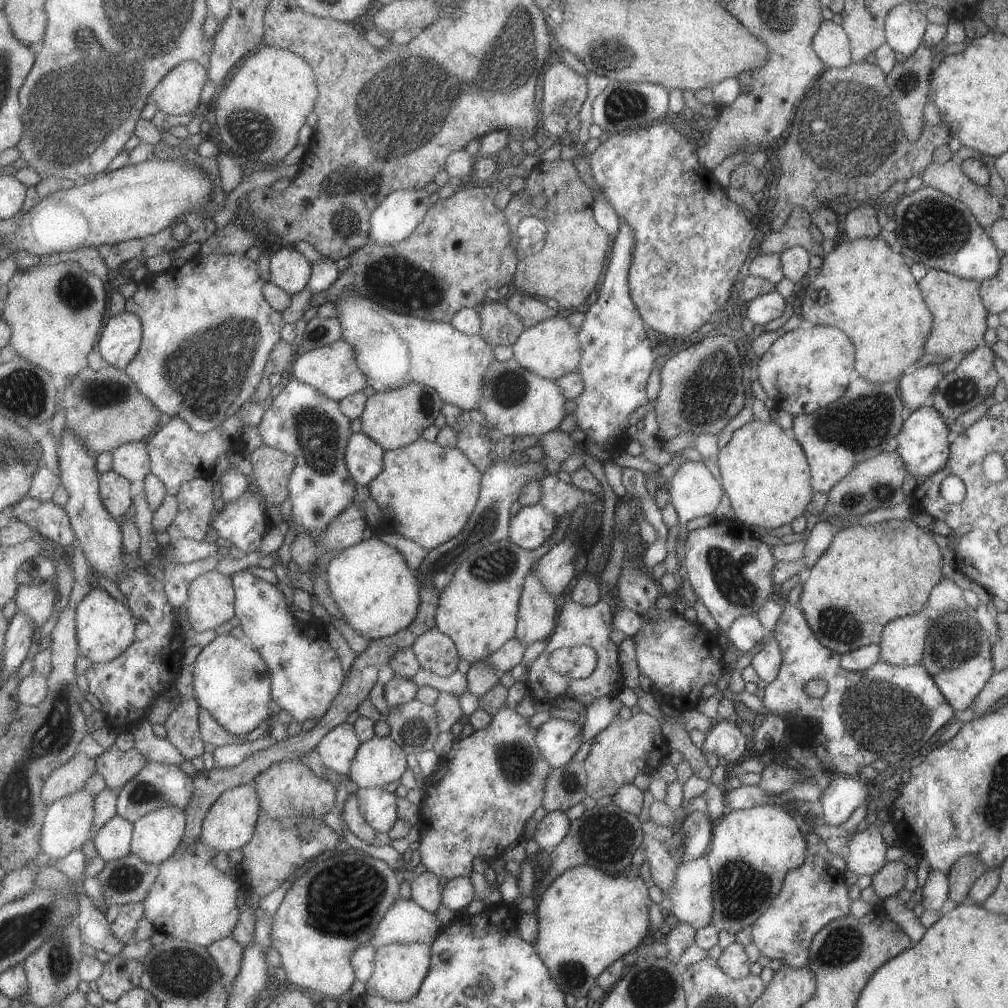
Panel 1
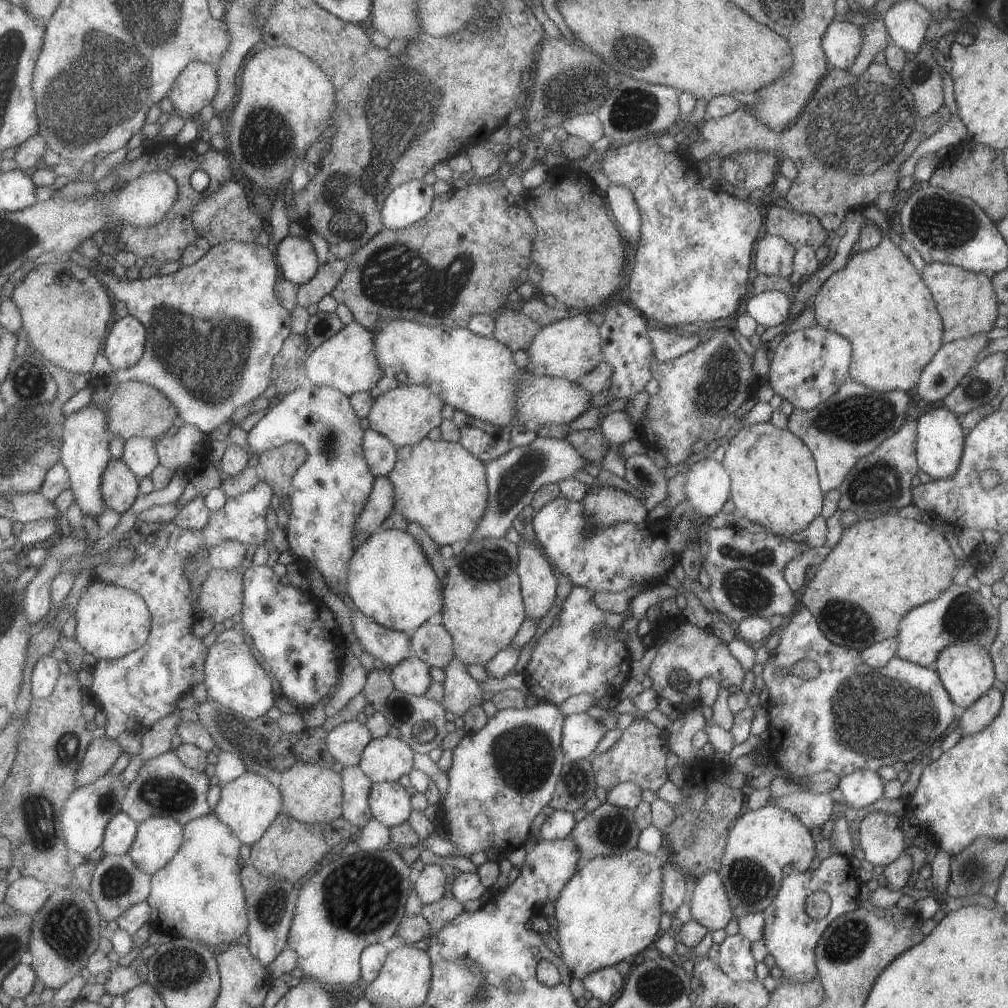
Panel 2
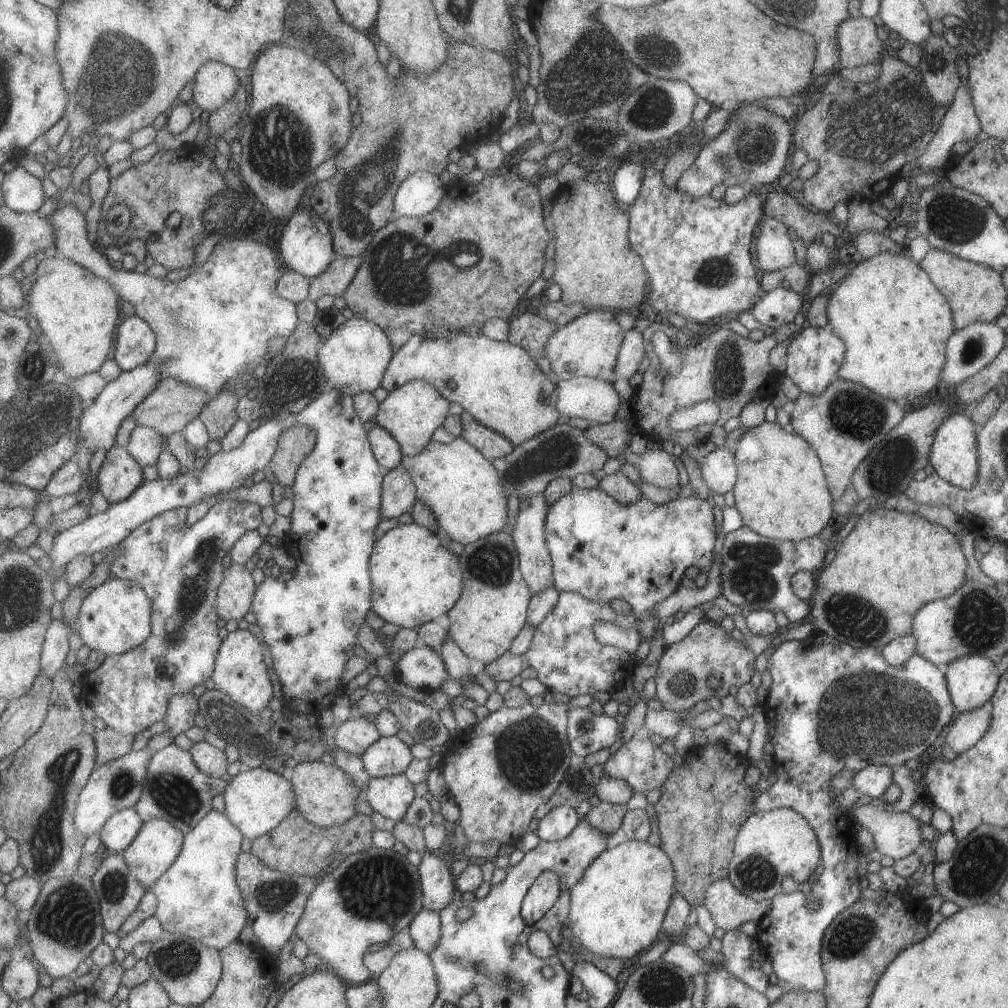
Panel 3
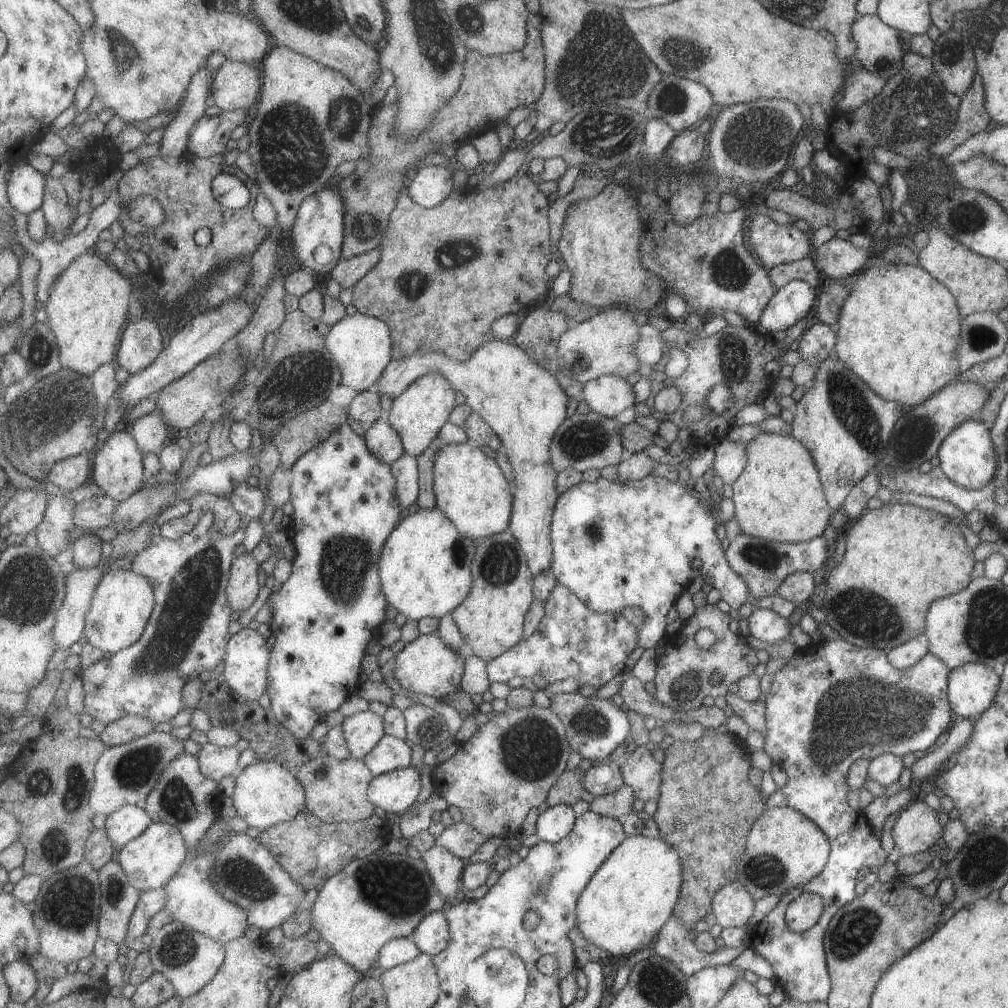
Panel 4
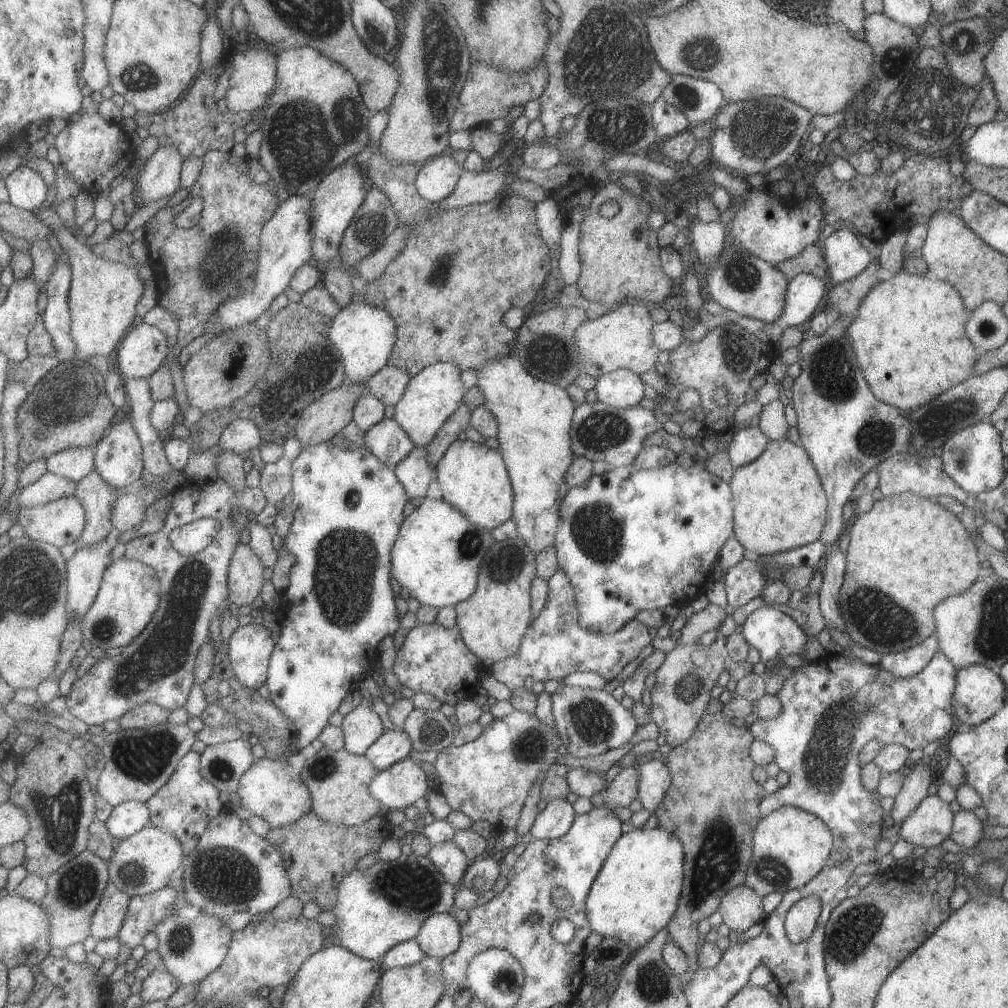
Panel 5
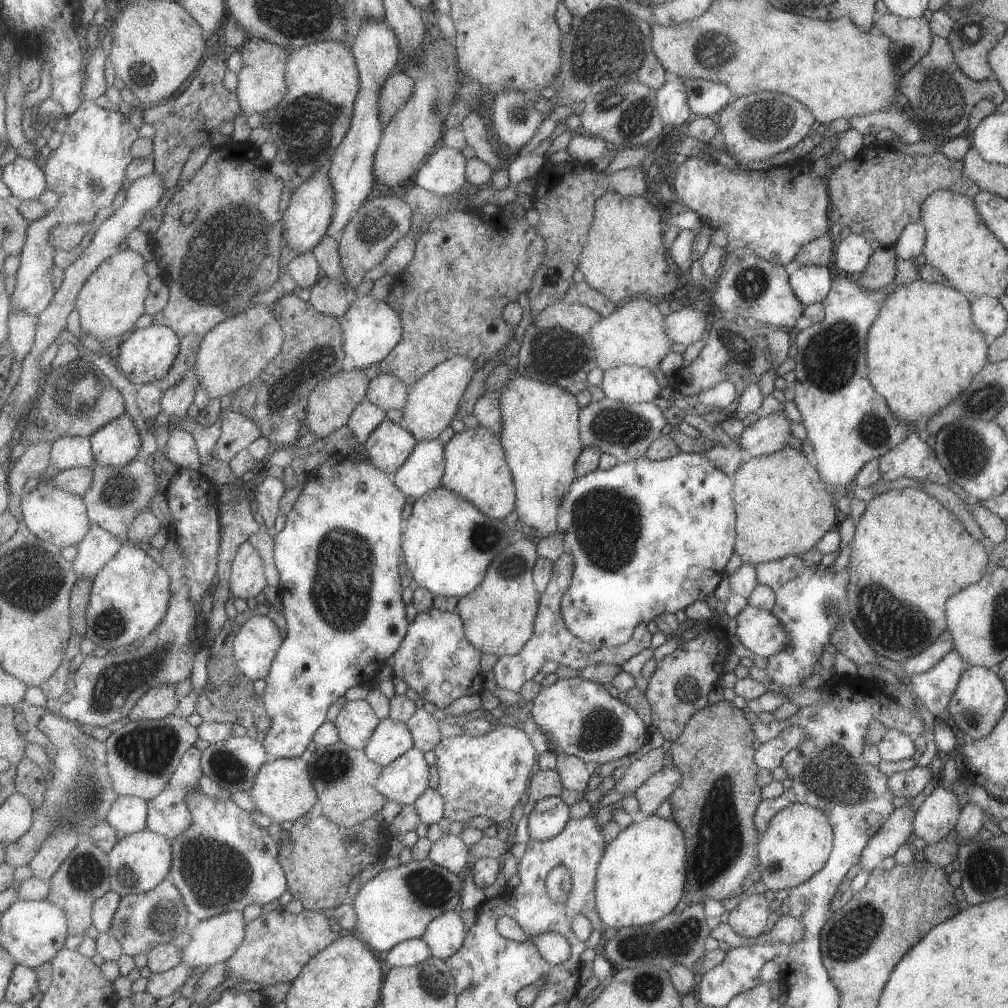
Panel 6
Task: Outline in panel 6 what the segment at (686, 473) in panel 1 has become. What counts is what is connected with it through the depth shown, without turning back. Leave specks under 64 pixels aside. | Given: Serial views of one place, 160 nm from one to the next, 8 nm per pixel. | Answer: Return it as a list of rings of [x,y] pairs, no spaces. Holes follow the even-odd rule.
[[[783,408],[757,418],[755,422],[746,426],[737,437],[736,442],[746,457],[765,456],[781,450],[788,444],[790,420],[783,412]]]

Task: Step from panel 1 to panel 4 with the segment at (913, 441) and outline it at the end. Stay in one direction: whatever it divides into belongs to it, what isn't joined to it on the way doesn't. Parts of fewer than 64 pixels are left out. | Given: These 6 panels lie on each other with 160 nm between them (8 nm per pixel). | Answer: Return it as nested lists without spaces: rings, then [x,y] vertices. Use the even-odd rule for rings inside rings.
[[[969,420],[956,426],[943,439],[936,452],[939,468],[952,483],[967,490],[980,489],[994,477],[997,461],[989,431],[981,421]]]

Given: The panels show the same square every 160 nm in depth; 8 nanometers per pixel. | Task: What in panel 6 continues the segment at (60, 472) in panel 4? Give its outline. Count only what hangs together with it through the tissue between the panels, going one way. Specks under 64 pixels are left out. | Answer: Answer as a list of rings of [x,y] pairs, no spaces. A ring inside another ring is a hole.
[[[65,435],[52,444],[52,462],[61,469],[97,464],[89,437]]]

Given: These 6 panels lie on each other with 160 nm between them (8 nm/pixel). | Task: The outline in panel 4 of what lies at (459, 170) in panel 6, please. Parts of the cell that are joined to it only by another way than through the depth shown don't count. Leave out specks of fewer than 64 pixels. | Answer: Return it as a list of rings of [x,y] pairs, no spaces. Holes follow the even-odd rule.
[[[433,165],[420,168],[408,186],[415,202],[425,208],[436,207],[455,191],[453,166]]]

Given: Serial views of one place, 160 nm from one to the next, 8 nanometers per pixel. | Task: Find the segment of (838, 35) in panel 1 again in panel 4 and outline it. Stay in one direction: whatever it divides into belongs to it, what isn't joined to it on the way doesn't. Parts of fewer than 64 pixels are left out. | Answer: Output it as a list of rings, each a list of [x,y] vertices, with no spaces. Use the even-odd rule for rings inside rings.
[[[860,15],[851,24],[851,34],[856,44],[856,52],[853,58],[857,60],[860,68],[881,77],[885,82],[894,74],[897,74],[902,67],[902,56],[905,54],[899,44],[899,31],[886,25],[878,16]]]

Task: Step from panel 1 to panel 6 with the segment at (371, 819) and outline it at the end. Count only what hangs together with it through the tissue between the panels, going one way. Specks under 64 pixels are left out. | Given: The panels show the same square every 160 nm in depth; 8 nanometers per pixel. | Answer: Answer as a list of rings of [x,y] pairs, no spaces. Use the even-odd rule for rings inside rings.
[[[413,747],[399,759],[384,767],[376,787],[401,806],[415,805],[429,788],[431,768],[421,749]]]

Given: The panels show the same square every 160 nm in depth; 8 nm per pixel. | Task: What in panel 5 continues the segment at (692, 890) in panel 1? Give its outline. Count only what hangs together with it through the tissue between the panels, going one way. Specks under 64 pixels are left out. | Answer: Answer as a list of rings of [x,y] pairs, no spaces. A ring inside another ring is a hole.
[[[744,884],[737,885],[725,893],[718,912],[726,927],[739,933],[762,921],[765,915],[761,907],[761,897]]]

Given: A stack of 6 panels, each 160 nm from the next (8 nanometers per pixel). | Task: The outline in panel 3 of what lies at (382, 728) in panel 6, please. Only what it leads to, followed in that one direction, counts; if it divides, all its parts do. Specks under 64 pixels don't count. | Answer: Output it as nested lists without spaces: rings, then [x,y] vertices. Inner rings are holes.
[[[397,736],[381,737],[362,756],[371,777],[388,777],[406,772],[414,761],[411,748]]]

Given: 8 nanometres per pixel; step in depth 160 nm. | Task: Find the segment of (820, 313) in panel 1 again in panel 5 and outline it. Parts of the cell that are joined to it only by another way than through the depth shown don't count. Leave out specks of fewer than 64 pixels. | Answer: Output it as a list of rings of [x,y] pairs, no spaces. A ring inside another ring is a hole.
[[[901,270],[889,280],[872,286],[861,299],[847,334],[873,396],[906,415],[964,381],[977,360],[976,348],[965,330],[968,317],[960,294],[949,283],[930,275],[912,275]]]

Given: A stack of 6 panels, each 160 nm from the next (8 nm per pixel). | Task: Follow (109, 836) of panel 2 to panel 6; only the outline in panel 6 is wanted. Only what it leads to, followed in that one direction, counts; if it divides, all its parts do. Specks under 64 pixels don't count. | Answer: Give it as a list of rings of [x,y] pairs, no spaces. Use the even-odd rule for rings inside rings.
[[[121,795],[109,813],[108,821],[122,836],[148,828],[150,801],[135,795]]]

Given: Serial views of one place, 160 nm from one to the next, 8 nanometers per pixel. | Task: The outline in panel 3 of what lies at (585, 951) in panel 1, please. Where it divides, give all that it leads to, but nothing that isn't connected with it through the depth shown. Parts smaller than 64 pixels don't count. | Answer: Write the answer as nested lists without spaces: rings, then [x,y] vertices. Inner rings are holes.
[[[627,840],[605,850],[572,888],[572,942],[599,956],[633,958],[660,939],[661,923],[675,892],[674,882],[669,857],[647,840]]]

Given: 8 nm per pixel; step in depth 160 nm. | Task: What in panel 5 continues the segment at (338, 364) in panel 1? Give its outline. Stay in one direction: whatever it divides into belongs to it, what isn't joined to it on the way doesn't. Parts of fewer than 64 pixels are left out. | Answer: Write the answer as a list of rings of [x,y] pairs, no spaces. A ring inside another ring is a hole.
[[[365,301],[353,302],[334,318],[331,338],[343,355],[347,381],[367,383],[391,359],[398,339],[398,326],[387,310]]]

